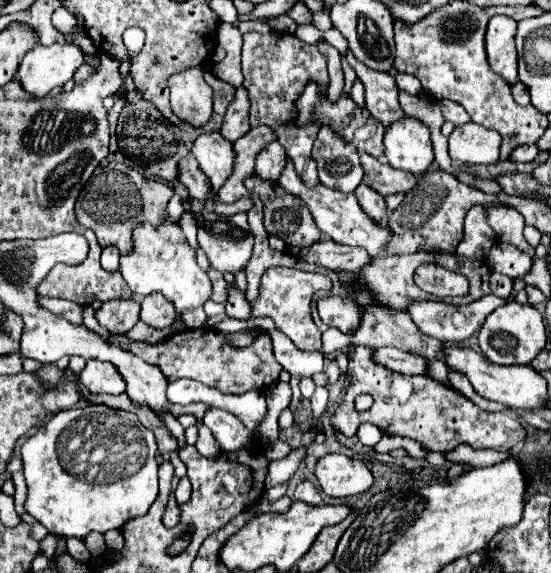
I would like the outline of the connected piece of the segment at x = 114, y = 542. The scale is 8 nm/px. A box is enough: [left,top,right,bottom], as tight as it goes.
[104,530,125,551]

